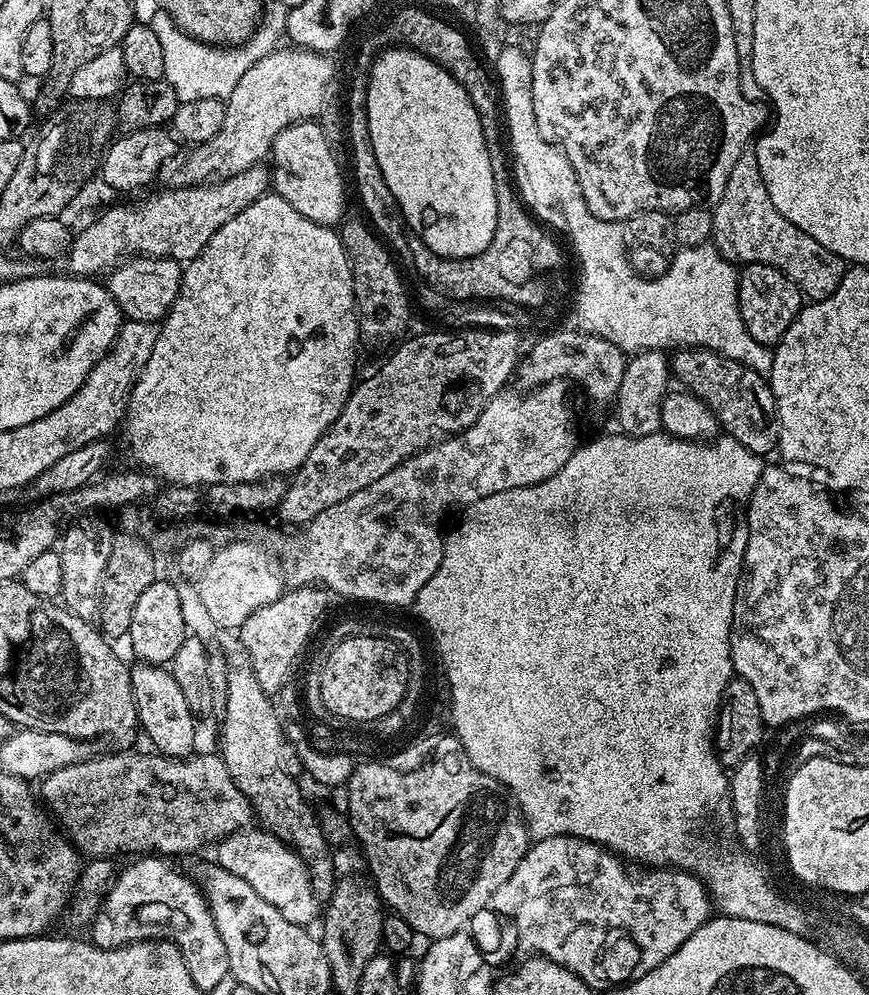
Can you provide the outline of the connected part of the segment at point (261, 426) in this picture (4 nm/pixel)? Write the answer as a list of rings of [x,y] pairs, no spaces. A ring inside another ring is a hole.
[[[265,194],[260,196],[254,202],[250,202],[250,204],[246,206],[246,210],[242,210],[242,214],[234,214],[234,218],[230,218],[230,222],[226,222],[226,226],[222,226],[222,230],[218,230],[218,234],[214,234],[214,238],[210,238],[210,242],[206,242],[204,249],[202,249],[194,259],[187,261],[180,278],[180,289],[176,295],[176,300],[172,303],[172,309],[159,325],[159,330],[158,342],[154,342],[154,354],[150,354],[150,362],[146,362],[142,374],[136,380],[136,383],[133,384],[132,390],[128,394],[128,409],[124,411],[122,421],[124,440],[129,444],[128,452],[140,463],[137,465],[139,465],[141,469],[157,474],[162,480],[164,478],[165,480],[163,481],[166,481],[168,484],[190,484],[193,486],[199,486],[201,484],[254,482],[255,480],[261,480],[267,476],[284,476],[285,474],[295,473],[296,469],[302,466],[302,462],[306,462],[310,450],[314,450],[318,438],[322,438],[324,431],[336,421],[338,414],[342,414],[344,404],[348,400],[348,393],[351,392],[354,387],[352,375],[356,372],[358,313],[356,311],[356,295],[352,289],[352,271],[348,265],[348,255],[340,241],[339,231],[337,231],[335,227],[326,224],[310,222],[310,218],[298,214],[298,210],[294,210],[294,206],[290,206],[290,202],[286,202],[278,195]]]

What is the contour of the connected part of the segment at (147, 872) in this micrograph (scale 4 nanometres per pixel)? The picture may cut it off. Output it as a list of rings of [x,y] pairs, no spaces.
[[[144,854],[133,860],[136,860],[133,864],[128,864],[125,868],[121,867],[117,871],[116,880],[112,883],[111,890],[106,894],[104,905],[101,906],[100,913],[90,925],[90,933],[92,932],[92,936],[90,935],[91,943],[100,948],[121,948],[123,944],[135,944],[138,940],[152,938],[152,928],[156,928],[156,924],[162,924],[162,922],[168,922],[168,920],[182,922],[182,924],[190,922],[192,928],[204,930],[208,936],[212,936],[214,944],[220,948],[220,966],[218,966],[220,970],[218,970],[218,974],[222,972],[222,968],[228,968],[226,946],[222,946],[222,938],[218,934],[218,926],[214,926],[214,918],[210,914],[208,904],[204,901],[204,893],[200,891],[200,886],[195,879],[188,874],[183,876],[172,865],[174,863],[156,854]]]

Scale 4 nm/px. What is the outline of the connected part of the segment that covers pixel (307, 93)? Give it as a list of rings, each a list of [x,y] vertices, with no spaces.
[[[295,46],[287,47],[275,48],[272,53],[258,59],[258,62],[243,74],[238,86],[234,87],[234,92],[226,100],[222,126],[218,134],[214,134],[214,138],[210,138],[205,144],[195,145],[189,151],[192,153],[175,165],[177,168],[169,174],[167,181],[171,187],[187,188],[189,184],[225,180],[234,174],[240,174],[242,170],[255,168],[263,161],[260,160],[263,156],[265,159],[271,153],[272,143],[279,132],[286,130],[292,124],[299,124],[301,120],[319,117],[326,104],[324,99],[328,96],[328,87],[332,84],[332,64],[328,61],[331,59],[322,52],[309,52],[307,48]]]

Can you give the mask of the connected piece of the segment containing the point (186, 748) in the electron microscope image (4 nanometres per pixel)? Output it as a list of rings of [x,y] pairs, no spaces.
[[[136,662],[130,668],[132,689],[136,703],[136,719],[139,727],[152,739],[151,747],[165,756],[183,758],[193,751],[196,744],[197,713],[190,710],[190,702],[182,694],[178,682],[174,682],[171,667],[162,664]]]

